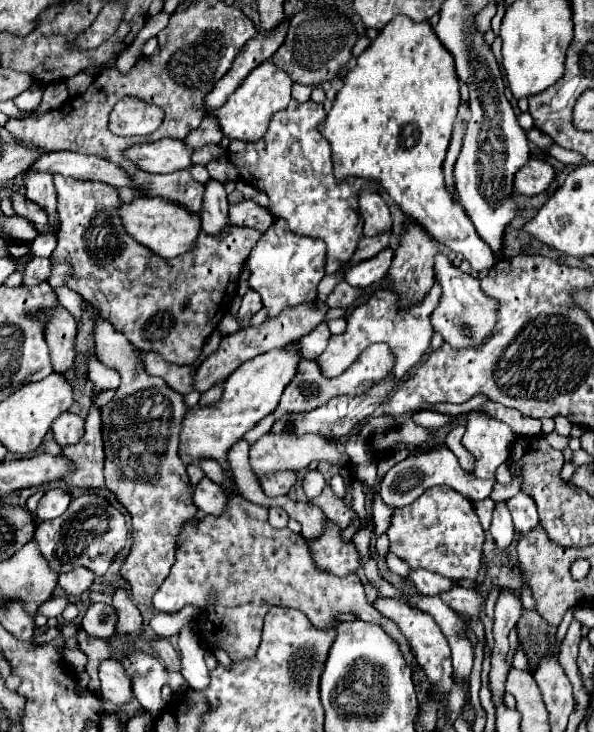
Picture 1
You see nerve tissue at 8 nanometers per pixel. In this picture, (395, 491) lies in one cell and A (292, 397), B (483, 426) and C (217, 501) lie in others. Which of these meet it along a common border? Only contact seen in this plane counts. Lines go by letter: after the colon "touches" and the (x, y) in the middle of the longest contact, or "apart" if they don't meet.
A: apart
B: touches (482, 478)
C: apart

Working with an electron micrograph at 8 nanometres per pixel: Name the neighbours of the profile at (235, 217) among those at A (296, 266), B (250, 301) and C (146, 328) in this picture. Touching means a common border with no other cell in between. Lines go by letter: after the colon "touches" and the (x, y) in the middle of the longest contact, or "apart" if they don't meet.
A: touches (270, 226)
B: apart
C: touches (247, 226)

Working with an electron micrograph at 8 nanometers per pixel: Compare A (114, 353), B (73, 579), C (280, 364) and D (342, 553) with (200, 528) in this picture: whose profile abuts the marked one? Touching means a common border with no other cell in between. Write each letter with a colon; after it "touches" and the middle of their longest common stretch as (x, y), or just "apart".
A: touches (174, 560)
B: apart
C: touches (221, 464)
D: touches (324, 570)

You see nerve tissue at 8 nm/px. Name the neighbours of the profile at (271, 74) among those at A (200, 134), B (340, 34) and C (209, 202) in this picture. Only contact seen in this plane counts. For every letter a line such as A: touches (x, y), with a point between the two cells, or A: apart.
A: touches (219, 123)
B: touches (282, 70)
C: apart

